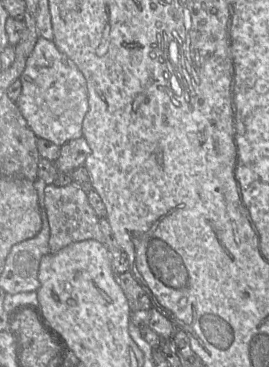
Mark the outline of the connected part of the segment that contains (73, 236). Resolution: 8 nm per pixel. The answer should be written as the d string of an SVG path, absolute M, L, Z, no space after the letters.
M71 183L64 187L47 185L44 190L44 202L50 227L49 247L56 253L71 243L93 239L104 243L104 235L100 229L99 217L91 207L87 193Z

